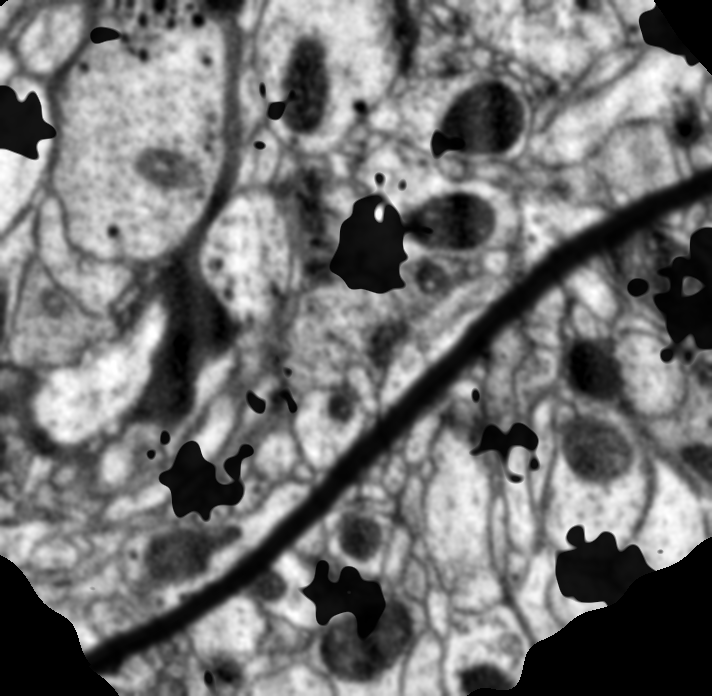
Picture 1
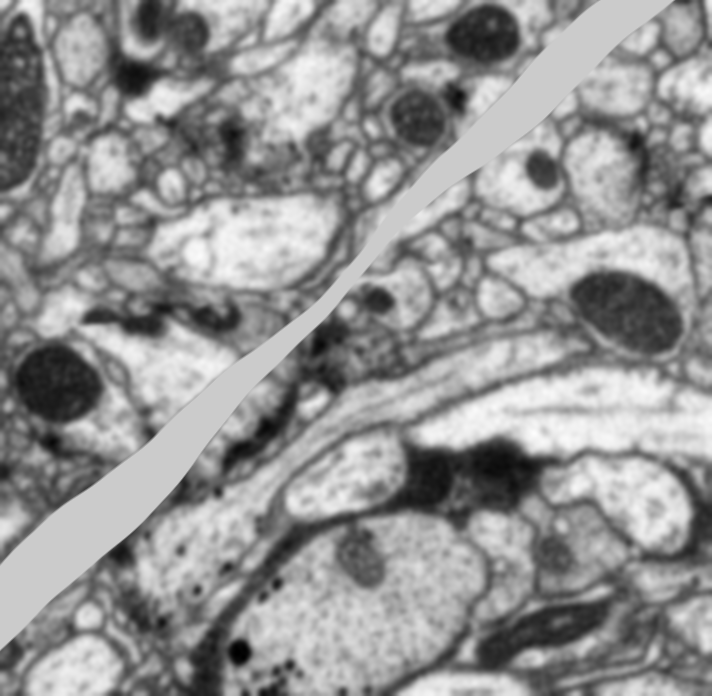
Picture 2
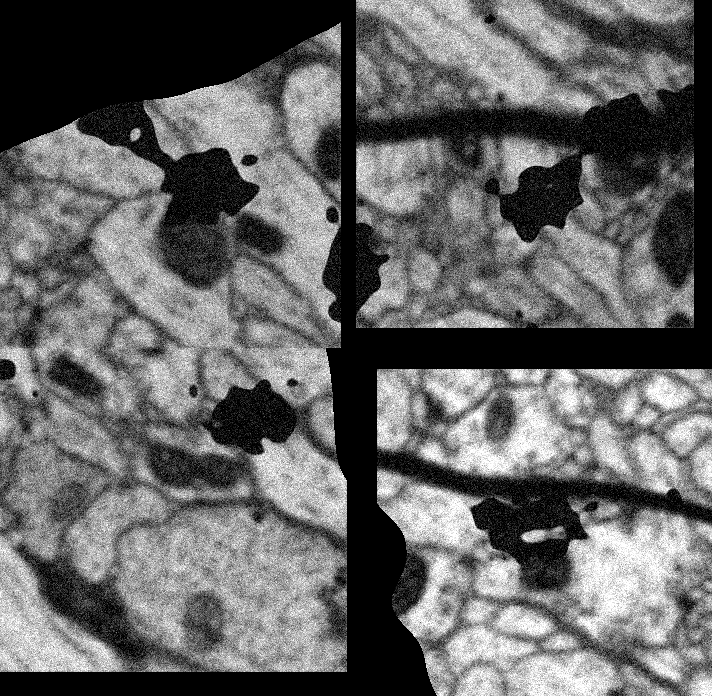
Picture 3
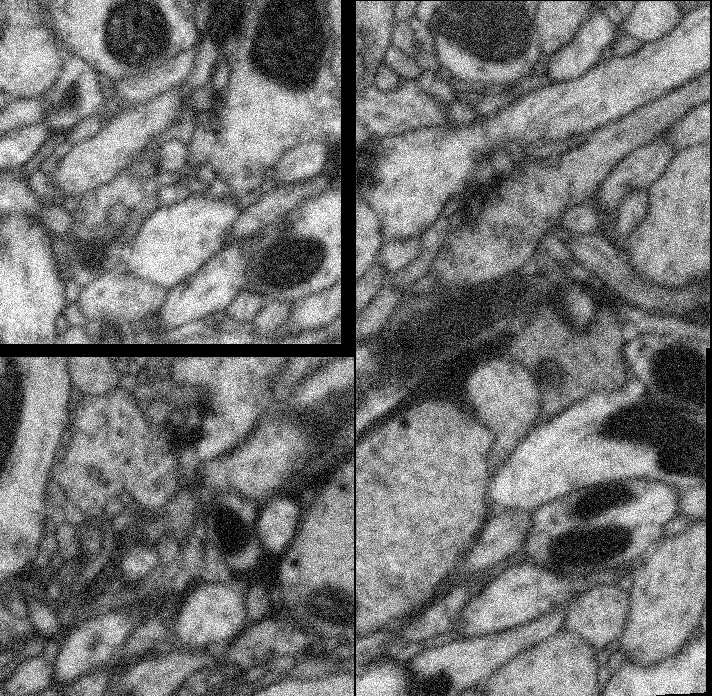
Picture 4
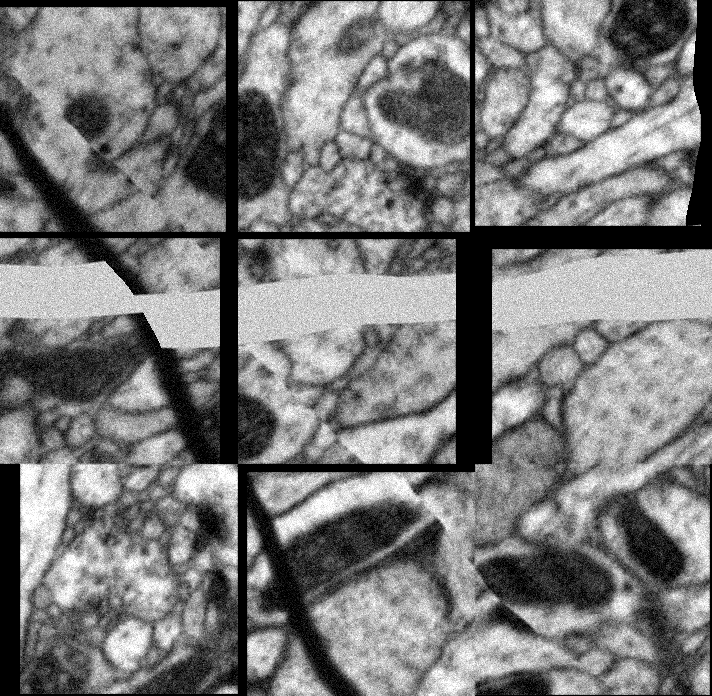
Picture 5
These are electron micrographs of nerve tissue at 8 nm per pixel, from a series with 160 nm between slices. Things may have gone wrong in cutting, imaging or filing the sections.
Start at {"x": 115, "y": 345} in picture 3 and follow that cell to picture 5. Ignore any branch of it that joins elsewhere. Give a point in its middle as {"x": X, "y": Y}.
{"x": 552, "y": 74}

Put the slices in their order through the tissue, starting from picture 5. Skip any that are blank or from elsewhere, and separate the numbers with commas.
5, 4, 3, 2, 1

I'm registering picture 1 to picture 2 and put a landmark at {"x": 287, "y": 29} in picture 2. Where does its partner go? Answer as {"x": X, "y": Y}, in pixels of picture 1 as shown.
{"x": 518, "y": 520}

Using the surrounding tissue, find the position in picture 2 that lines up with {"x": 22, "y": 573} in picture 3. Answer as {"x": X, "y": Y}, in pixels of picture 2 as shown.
{"x": 519, "y": 455}

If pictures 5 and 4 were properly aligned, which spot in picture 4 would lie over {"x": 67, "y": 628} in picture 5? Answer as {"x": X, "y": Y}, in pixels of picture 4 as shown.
{"x": 71, "y": 523}

